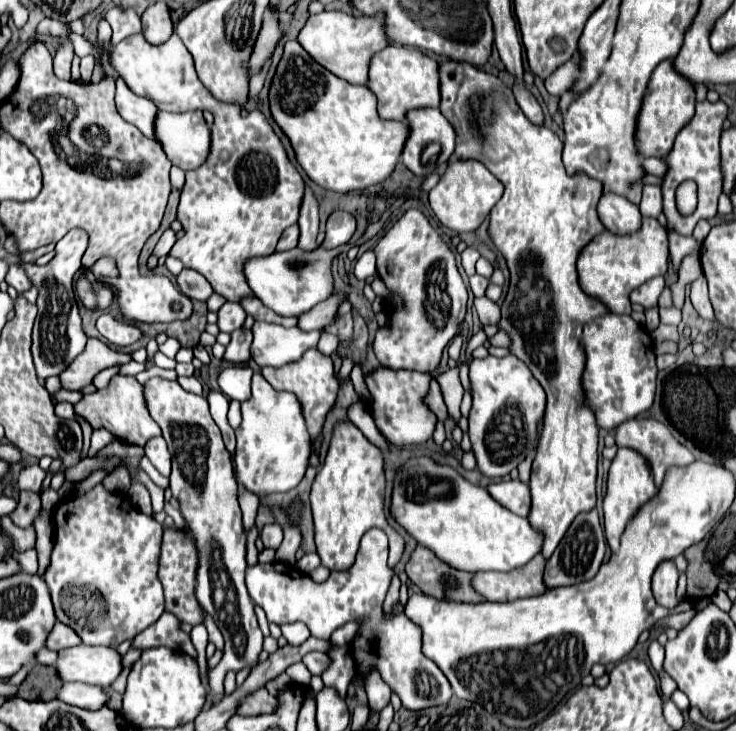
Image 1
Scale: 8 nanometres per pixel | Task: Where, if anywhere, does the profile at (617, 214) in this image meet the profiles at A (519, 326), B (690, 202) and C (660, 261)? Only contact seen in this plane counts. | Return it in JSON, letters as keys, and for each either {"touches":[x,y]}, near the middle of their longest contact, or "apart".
{"A":{"touches":[597,212]},"B":"apart","C":{"touches":[627,233]}}

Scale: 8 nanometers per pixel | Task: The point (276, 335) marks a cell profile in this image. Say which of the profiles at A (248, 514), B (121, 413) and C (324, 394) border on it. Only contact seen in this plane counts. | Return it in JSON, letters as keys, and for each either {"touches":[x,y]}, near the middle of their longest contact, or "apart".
{"A":"apart","B":"apart","C":{"touches":[289,362]}}

